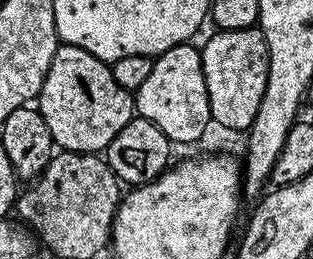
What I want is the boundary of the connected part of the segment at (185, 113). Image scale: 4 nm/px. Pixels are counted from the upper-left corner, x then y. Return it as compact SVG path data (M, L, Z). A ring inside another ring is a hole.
M191 42L178 44L154 57L149 78L139 84L139 91L133 96L136 113L153 122L153 126L164 132L175 146L197 143L206 134L207 124L212 123L203 73L203 53L193 45Z

